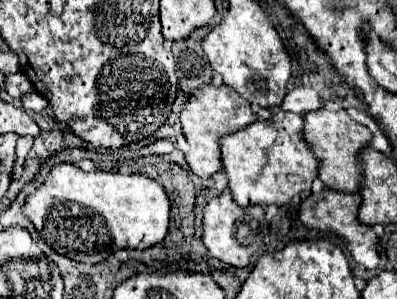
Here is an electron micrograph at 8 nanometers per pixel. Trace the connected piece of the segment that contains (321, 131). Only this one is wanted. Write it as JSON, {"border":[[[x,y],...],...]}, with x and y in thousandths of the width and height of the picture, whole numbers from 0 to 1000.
{"border":[[[804,361],[804,368],[773,375],[763,388],[763,401],[768,401],[763,455],[768,455],[788,522],[804,542],[804,602],[824,629],[844,629],[859,642],[899,642],[904,609],[909,609],[909,575],[894,548],[894,528],[914,502],[914,488],[924,488],[924,475],[935,462],[929,428],[884,401],[869,368],[834,375],[824,361]]]}

